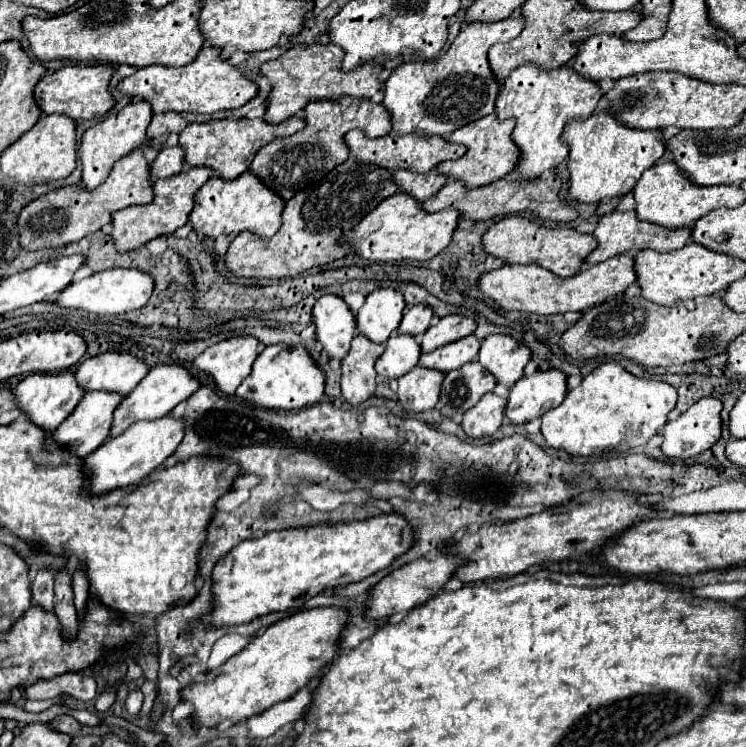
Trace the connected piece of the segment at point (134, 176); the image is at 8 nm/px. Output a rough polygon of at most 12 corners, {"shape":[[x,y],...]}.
{"shape":[[124,156],[102,186],[64,186],[16,220],[24,250],[60,248],[152,202],[148,162]]}

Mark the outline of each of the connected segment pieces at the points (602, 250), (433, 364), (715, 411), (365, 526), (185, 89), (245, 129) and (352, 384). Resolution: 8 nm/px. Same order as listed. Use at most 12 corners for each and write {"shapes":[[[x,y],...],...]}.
{"shapes":[[[636,212],[600,218],[588,264],[618,254],[682,248],[690,230],[660,230]],[[466,336],[432,354],[418,366],[448,374],[476,360],[480,340]],[[702,398],[662,430],[662,454],[688,460],[720,438],[722,402]],[[398,514],[240,542],[212,628],[300,606],[408,550]],[[204,46],[118,84],[154,114],[240,108],[256,84]],[[300,114],[188,124],[180,132],[186,166],[222,180],[248,170],[274,138],[304,128]],[[358,334],[342,360],[342,394],[360,406],[376,390],[384,344]]]}

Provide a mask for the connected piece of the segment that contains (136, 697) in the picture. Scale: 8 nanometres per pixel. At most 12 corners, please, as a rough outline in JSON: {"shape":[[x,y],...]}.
{"shape":[[140,690],[128,694],[125,707],[130,714],[139,714],[143,704]]}

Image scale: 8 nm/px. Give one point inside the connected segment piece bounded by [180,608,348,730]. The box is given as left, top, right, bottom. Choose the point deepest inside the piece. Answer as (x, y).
(287, 655)

